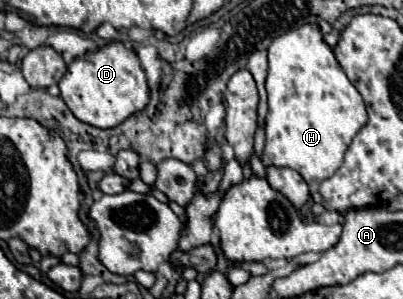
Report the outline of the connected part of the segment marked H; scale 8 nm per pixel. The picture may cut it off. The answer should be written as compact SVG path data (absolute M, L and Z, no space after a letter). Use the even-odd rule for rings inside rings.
M317 23L303 25L295 31L275 37L267 49L269 53L269 73L267 73L267 97L269 111L265 117L265 167L289 167L297 171L309 185L331 177L347 151L355 133L365 125L367 111L359 91L347 79L343 67L335 59L333 49L323 41L323 33Z

